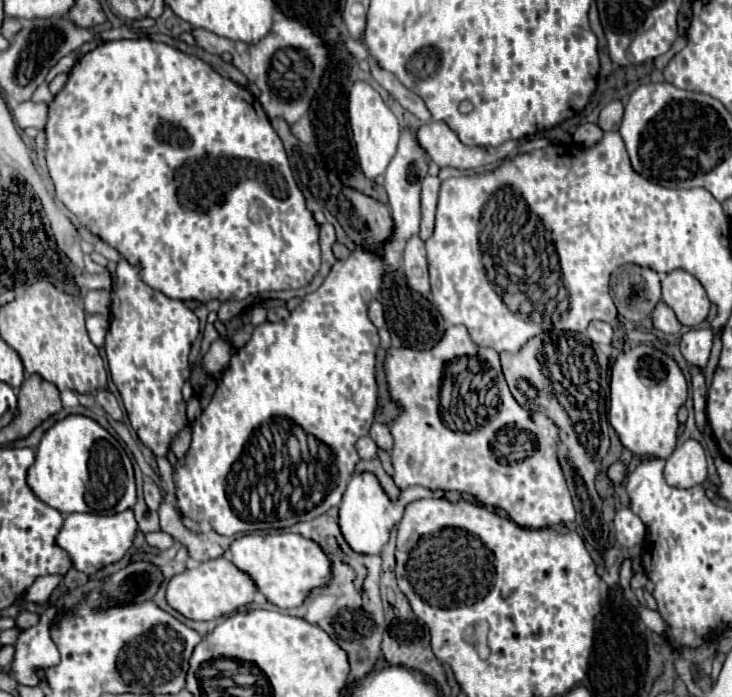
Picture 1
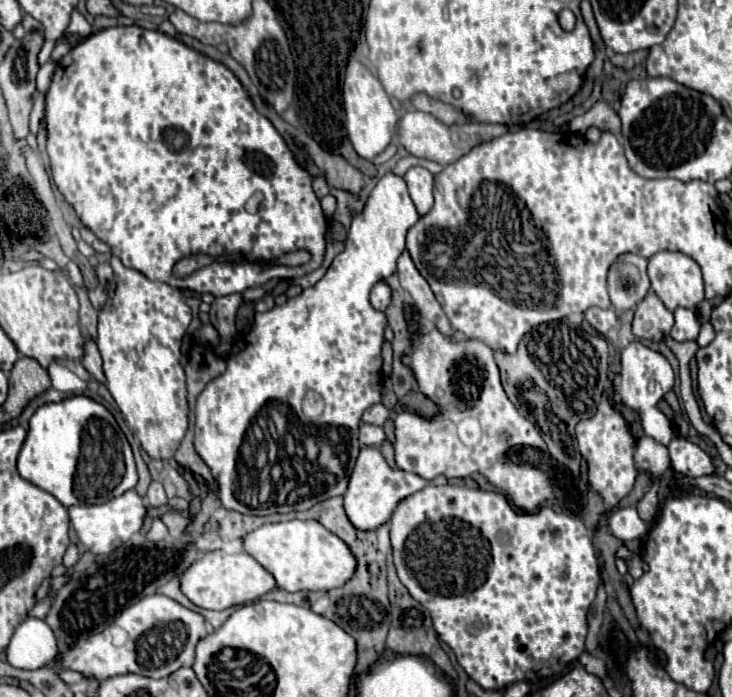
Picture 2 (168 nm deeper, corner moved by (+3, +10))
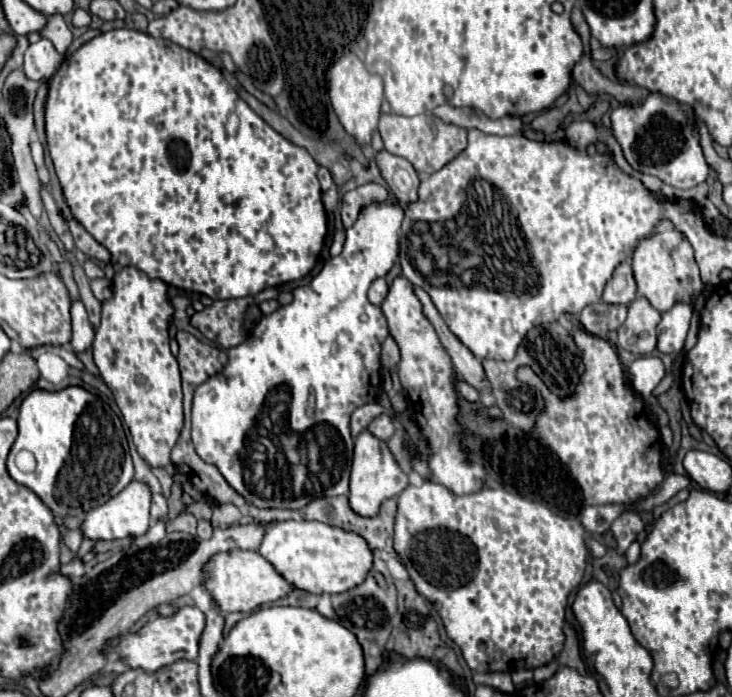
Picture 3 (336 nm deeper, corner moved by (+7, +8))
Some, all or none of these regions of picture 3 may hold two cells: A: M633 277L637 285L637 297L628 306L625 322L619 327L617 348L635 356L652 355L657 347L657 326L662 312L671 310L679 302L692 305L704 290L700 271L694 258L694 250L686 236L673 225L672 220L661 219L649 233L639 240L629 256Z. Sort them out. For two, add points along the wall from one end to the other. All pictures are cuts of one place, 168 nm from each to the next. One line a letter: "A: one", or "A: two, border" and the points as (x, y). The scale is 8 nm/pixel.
A: two, border (637, 295), (643, 296), (661, 312)

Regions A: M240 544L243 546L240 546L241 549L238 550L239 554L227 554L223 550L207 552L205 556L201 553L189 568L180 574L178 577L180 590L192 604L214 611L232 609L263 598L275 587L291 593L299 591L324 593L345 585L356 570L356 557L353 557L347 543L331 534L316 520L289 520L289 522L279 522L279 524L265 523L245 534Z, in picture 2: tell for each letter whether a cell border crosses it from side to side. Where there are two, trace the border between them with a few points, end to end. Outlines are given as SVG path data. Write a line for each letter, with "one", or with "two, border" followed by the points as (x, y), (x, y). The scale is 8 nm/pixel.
A: two, border (240, 549), (248, 553), (274, 579), (276, 586)

